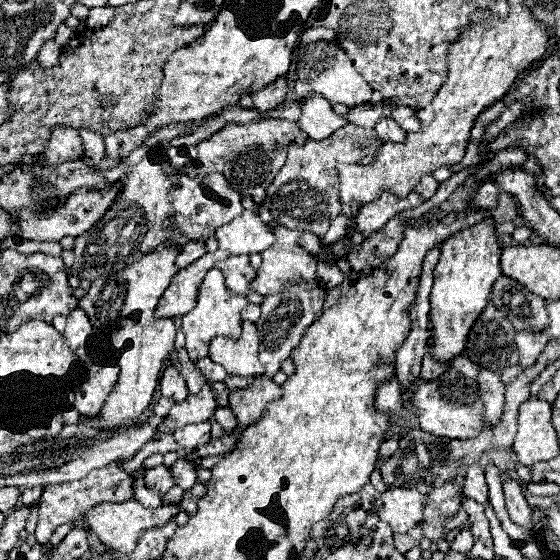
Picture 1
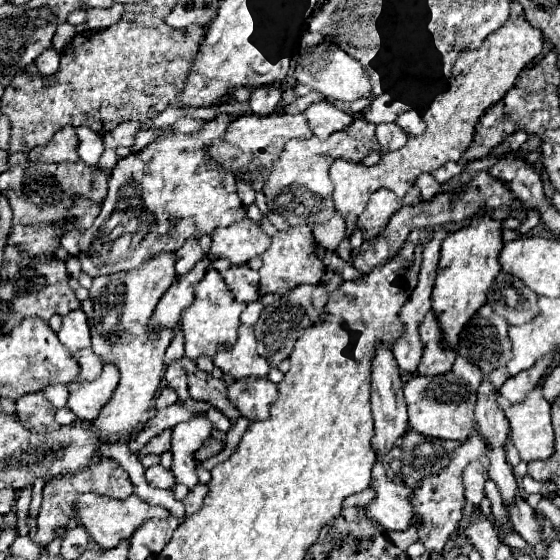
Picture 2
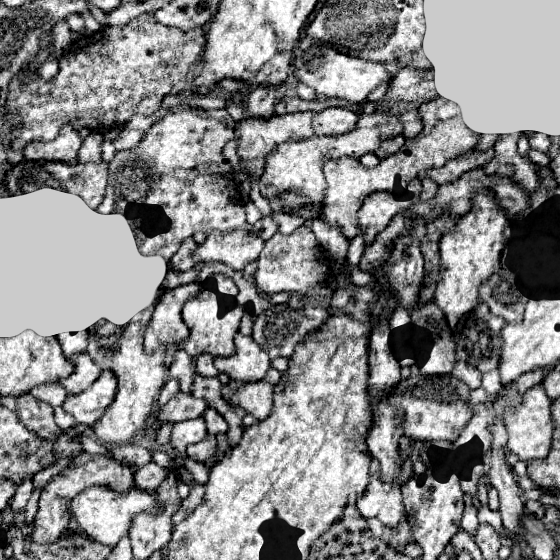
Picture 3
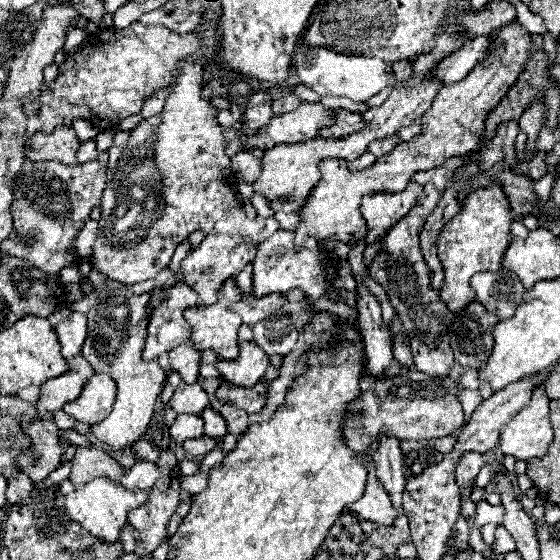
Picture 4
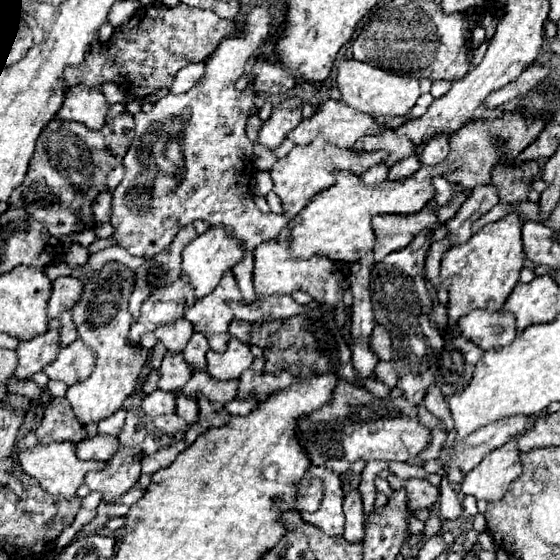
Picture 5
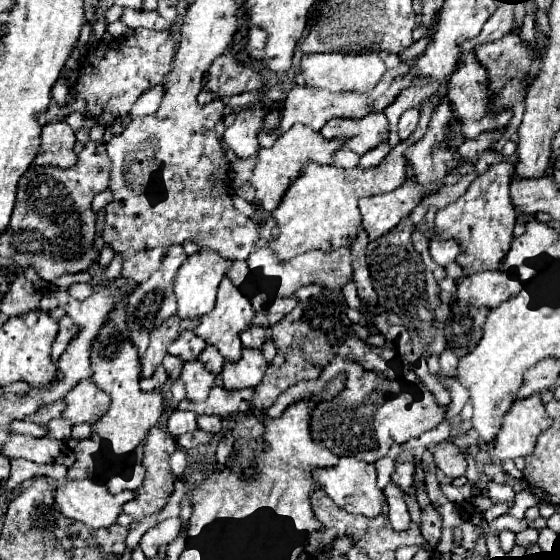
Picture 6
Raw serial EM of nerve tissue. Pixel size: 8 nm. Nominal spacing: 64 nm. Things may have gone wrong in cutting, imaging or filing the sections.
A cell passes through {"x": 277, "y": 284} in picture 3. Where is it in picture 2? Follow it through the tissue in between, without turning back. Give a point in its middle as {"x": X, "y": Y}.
{"x": 291, "y": 261}

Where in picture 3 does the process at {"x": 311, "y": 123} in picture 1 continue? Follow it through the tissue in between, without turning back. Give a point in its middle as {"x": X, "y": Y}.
{"x": 331, "y": 122}

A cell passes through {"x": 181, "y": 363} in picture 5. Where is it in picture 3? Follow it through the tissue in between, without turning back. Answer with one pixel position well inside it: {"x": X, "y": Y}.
{"x": 183, "y": 407}

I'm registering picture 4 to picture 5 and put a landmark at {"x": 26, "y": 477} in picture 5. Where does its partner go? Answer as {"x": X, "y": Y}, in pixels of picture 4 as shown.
{"x": 67, "y": 521}

